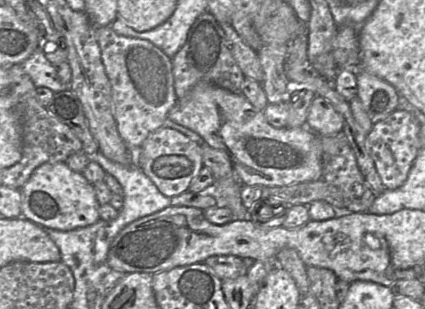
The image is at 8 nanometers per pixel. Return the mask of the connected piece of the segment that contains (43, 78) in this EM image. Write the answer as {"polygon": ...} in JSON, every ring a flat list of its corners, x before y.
{"polygon":[[36,49,20,65,30,76,36,88,47,87,55,93,71,89,71,82,69,85,61,82,57,74,57,67,39,49]]}

